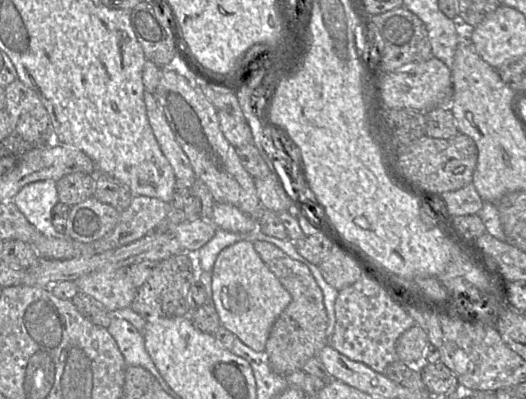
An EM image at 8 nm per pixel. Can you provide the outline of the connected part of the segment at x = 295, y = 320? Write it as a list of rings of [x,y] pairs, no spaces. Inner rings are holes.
[[[257,240],[253,245],[263,262],[291,295],[291,302],[273,324],[266,342],[265,352],[269,366],[277,374],[290,374],[302,370],[307,360],[317,357],[319,351],[328,345],[328,316],[323,292],[304,263],[292,259],[270,242]]]

